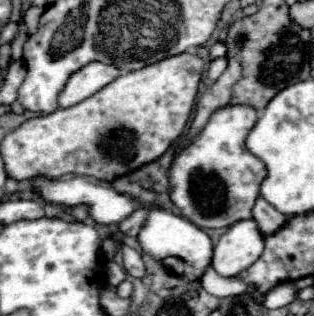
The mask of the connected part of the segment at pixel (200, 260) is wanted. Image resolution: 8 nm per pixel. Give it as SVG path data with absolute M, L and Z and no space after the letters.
M149 206L147 222L141 228L137 240L143 248L143 252L147 252L159 264L159 268L163 268L165 272L171 272L187 282L199 282L203 278L205 270L211 266L211 258L213 258L211 238L205 234L205 230L197 228L193 222L189 222L187 218L183 218L181 214L177 214L173 210L167 212L163 208Z

